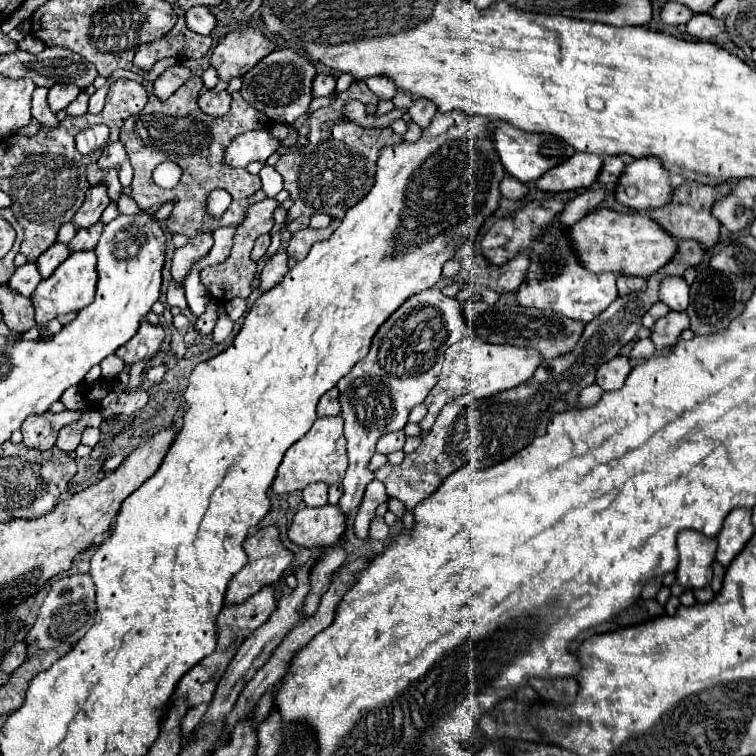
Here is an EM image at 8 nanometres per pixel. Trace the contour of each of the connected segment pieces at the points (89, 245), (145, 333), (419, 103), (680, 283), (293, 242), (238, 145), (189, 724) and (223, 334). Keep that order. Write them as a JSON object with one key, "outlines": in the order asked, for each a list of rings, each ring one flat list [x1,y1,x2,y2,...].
{"outlines":[[[97,222,95,226,87,228,87,230,77,230,77,234,73,236,73,240,69,242,71,252,81,252,81,250,93,250,101,238,101,230,103,224]],[[143,322,137,334,127,342,127,356,119,356,119,358,125,364,149,360,159,352,163,338,165,338,165,332,161,326,151,326,149,322]],[[415,100,413,106,409,108,411,120,413,120,421,130,425,130,425,128,429,126,431,118,435,116,435,112,437,112,437,108,435,108,435,104,429,102,429,100]],[[665,278,661,282,661,302,665,302,671,310,681,312,690,300,690,287,683,278]],[[305,228,297,234,293,234,293,238,289,240,289,246,287,246,287,254,291,260,299,262,307,256,309,248,315,244,315,242,321,242,321,240,327,240,331,236,331,228,323,228,323,230,313,230,313,228]],[[251,130,233,138,233,142,225,148,223,162,233,168,243,168,253,160,265,162,277,148,279,142,271,138,269,130]],[[201,704,201,706,197,706,197,708,191,708,191,710,185,714,185,718,181,720,181,732,189,734,189,732,201,722,201,716,205,714,205,710,207,710,205,704]],[[227,312,221,313,212,333,213,341,220,343,225,340,231,334,233,327,234,323,229,319]]]}

